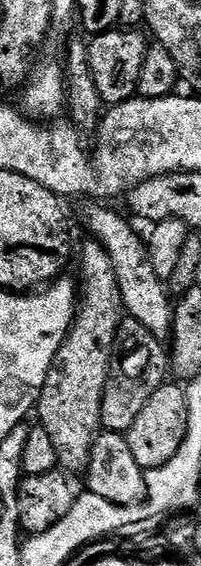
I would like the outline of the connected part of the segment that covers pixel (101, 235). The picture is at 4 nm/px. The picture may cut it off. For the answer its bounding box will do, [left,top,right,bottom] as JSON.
[85,205,174,341]

